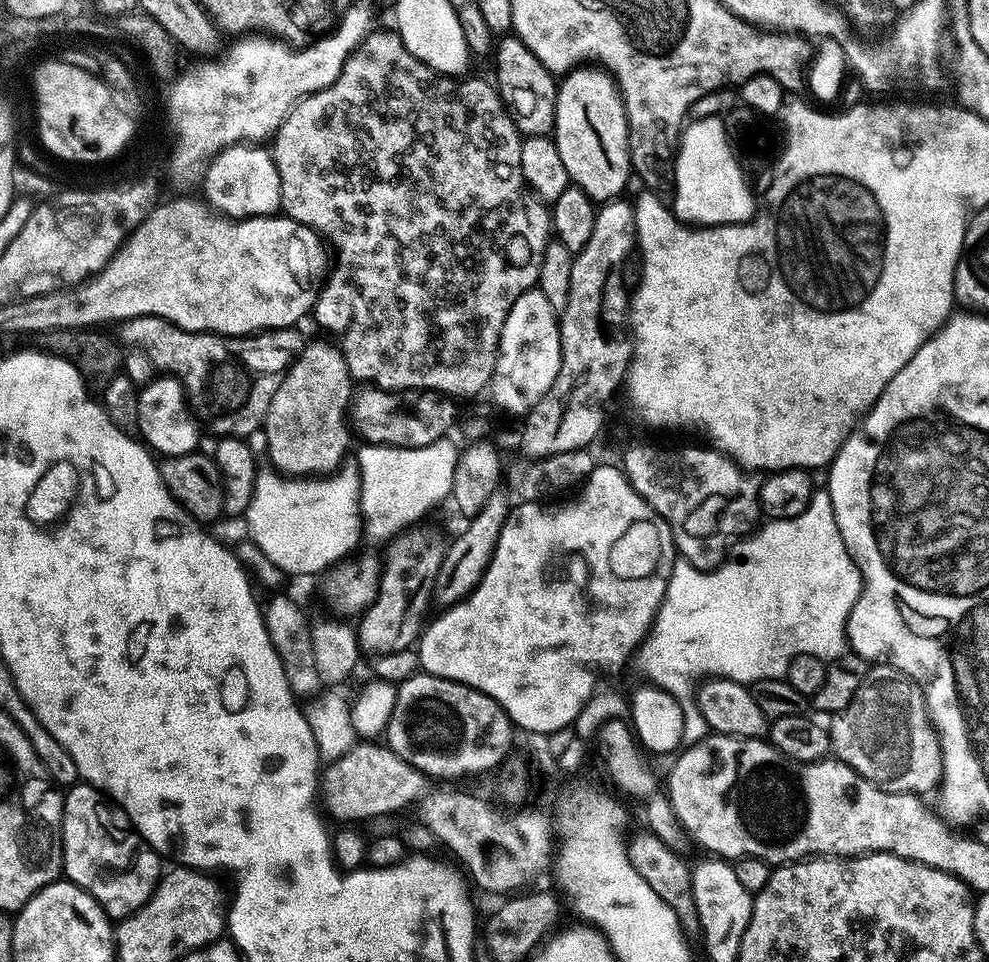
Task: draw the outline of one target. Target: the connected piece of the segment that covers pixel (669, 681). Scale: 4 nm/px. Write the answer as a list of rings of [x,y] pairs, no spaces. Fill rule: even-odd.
[[[816,490],[813,491],[812,497],[810,498],[810,502],[806,506],[806,510],[802,510],[802,514],[798,514],[794,518],[786,518],[785,520],[768,520],[764,522],[764,525],[761,523],[759,527],[755,529],[751,534],[745,535],[743,538],[737,539],[734,544],[734,552],[736,548],[736,560],[731,560],[731,558],[725,559],[723,563],[719,566],[711,569],[705,570],[702,568],[695,568],[693,564],[689,564],[687,560],[680,558],[677,559],[676,563],[672,566],[672,573],[670,574],[670,578],[668,579],[668,585],[666,586],[666,594],[662,598],[662,602],[660,603],[659,610],[656,611],[656,621],[652,624],[652,630],[648,633],[648,639],[644,641],[643,644],[640,645],[638,649],[638,661],[640,660],[640,668],[645,672],[646,675],[649,676],[651,683],[655,685],[655,687],[662,689],[663,692],[669,692],[675,700],[680,702],[682,706],[682,714],[684,715],[684,740],[688,742],[695,742],[698,740],[703,740],[706,735],[706,725],[704,723],[704,719],[702,718],[699,711],[696,709],[696,705],[694,703],[693,697],[691,694],[694,690],[694,683],[692,684],[692,680],[699,681],[701,678],[719,678],[722,680],[733,680],[734,682],[738,682],[739,684],[745,686],[751,686],[753,684],[757,684],[759,680],[778,680],[788,675],[788,667],[790,666],[790,662],[794,658],[798,658],[798,654],[814,654],[818,658],[822,658],[826,662],[831,662],[839,658],[839,656],[844,655],[846,649],[849,647],[848,642],[848,619],[850,618],[850,614],[854,610],[854,602],[860,596],[860,590],[862,587],[862,581],[860,579],[860,571],[858,570],[858,566],[856,563],[852,561],[852,556],[846,550],[846,542],[842,542],[842,534],[838,530],[838,522],[834,518],[834,506],[832,505],[832,499],[830,498],[830,494],[826,490]]]

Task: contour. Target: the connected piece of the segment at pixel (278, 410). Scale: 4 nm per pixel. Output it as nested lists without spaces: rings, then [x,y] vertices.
[[[305,343],[304,349],[285,372],[278,390],[274,390],[270,410],[266,410],[262,437],[268,443],[268,460],[273,464],[269,465],[288,478],[323,478],[337,471],[345,463],[348,443],[354,440],[350,431],[350,405],[353,399],[354,381],[339,347],[335,343]]]

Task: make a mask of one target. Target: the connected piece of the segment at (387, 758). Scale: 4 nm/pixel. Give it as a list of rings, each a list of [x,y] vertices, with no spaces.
[[[357,742],[352,749],[349,750],[348,753],[344,754],[344,756],[338,758],[337,761],[329,763],[327,767],[323,769],[322,772],[322,784],[326,789],[328,788],[328,808],[326,804],[326,812],[329,817],[333,816],[334,819],[340,820],[336,822],[368,822],[371,821],[374,816],[391,816],[393,814],[403,813],[403,808],[408,808],[411,806],[419,805],[420,801],[424,799],[430,792],[430,780],[429,777],[425,776],[424,773],[419,772],[417,768],[414,766],[410,766],[410,762],[406,762],[402,758],[398,758],[398,754],[394,754],[391,750],[388,749],[383,743],[376,744],[380,742]]]

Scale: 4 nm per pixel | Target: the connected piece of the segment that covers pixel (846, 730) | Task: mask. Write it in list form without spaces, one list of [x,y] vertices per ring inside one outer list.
[[[889,664],[869,667],[862,686],[858,686],[858,694],[850,698],[850,706],[835,713],[831,720],[831,751],[835,759],[850,766],[871,784],[876,784],[887,792],[925,794],[924,792],[930,791],[935,784],[937,787],[941,783],[944,775],[944,759],[940,749],[940,736],[928,716],[924,692],[916,685],[916,681],[903,676],[896,668],[891,668]]]

